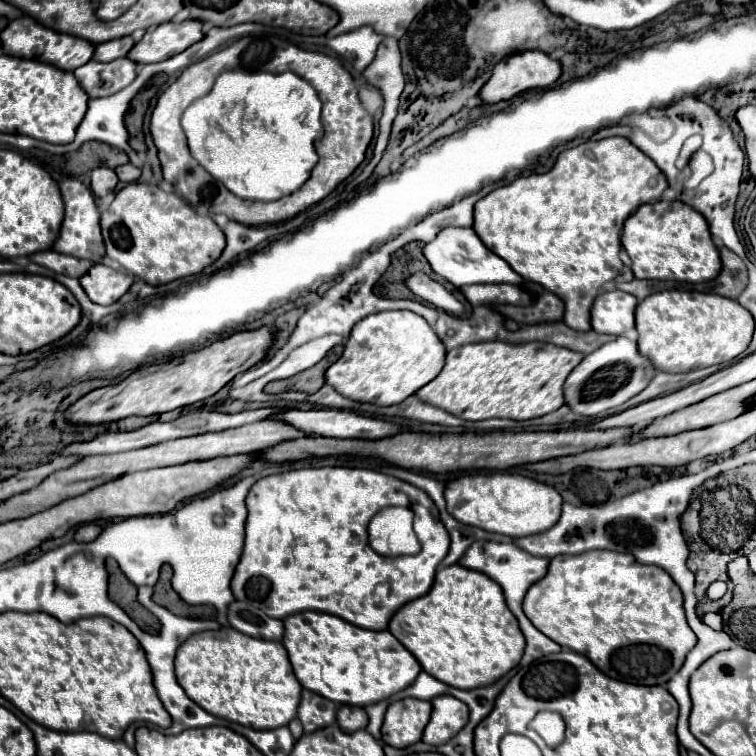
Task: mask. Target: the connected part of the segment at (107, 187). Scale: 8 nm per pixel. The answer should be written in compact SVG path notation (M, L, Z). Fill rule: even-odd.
M97 167L91 171L91 191L97 197L105 197L107 193L111 193L117 185L117 175L113 169L109 167Z

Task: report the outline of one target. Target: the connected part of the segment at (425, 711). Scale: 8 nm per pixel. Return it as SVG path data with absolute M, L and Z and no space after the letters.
M399 699L387 707L381 739L385 745L405 749L421 741L423 729L431 715L431 703L421 699Z

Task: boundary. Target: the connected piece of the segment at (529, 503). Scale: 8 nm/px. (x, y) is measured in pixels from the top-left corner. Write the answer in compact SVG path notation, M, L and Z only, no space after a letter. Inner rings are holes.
M479 473L479 475L461 475L447 483L445 487L447 511L461 523L473 525L491 533L509 535L513 539L537 535L545 529L551 529L561 517L561 495L531 477L519 473Z

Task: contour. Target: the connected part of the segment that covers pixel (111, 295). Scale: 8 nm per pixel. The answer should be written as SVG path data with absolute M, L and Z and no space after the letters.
M93 265L79 281L93 303L111 305L129 291L133 277L107 265Z

